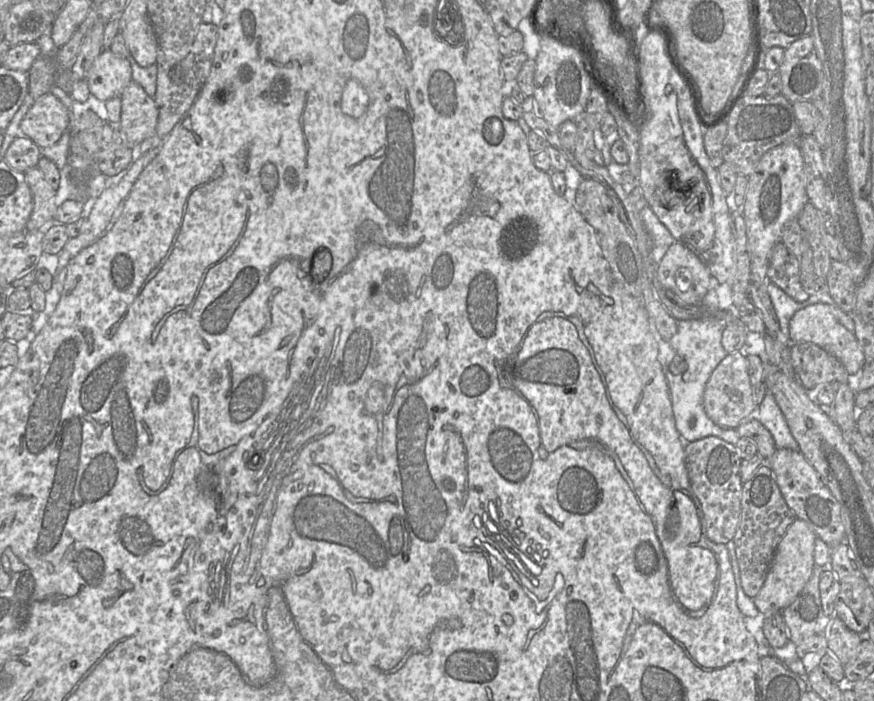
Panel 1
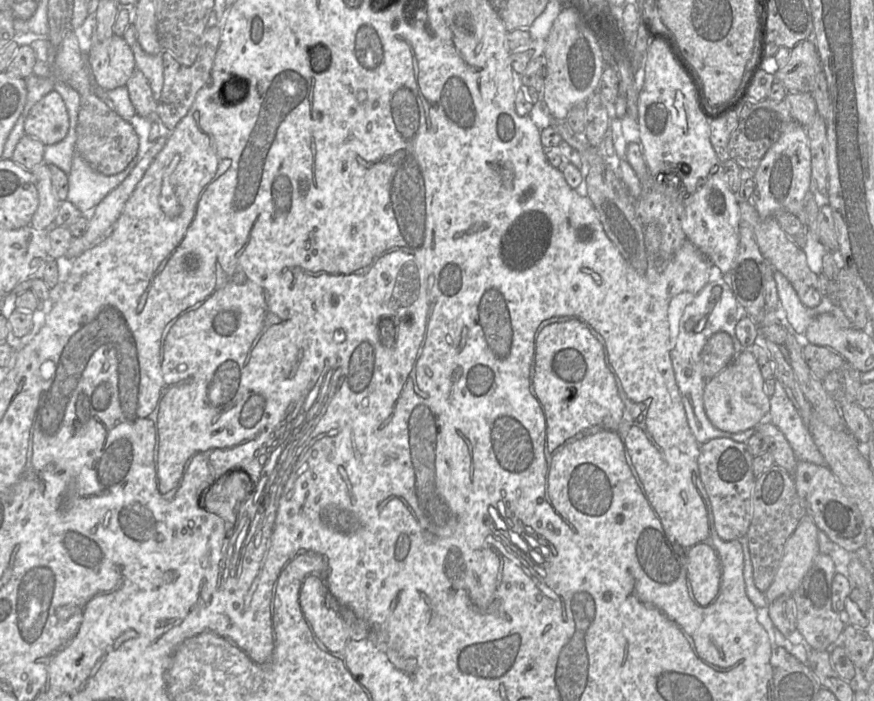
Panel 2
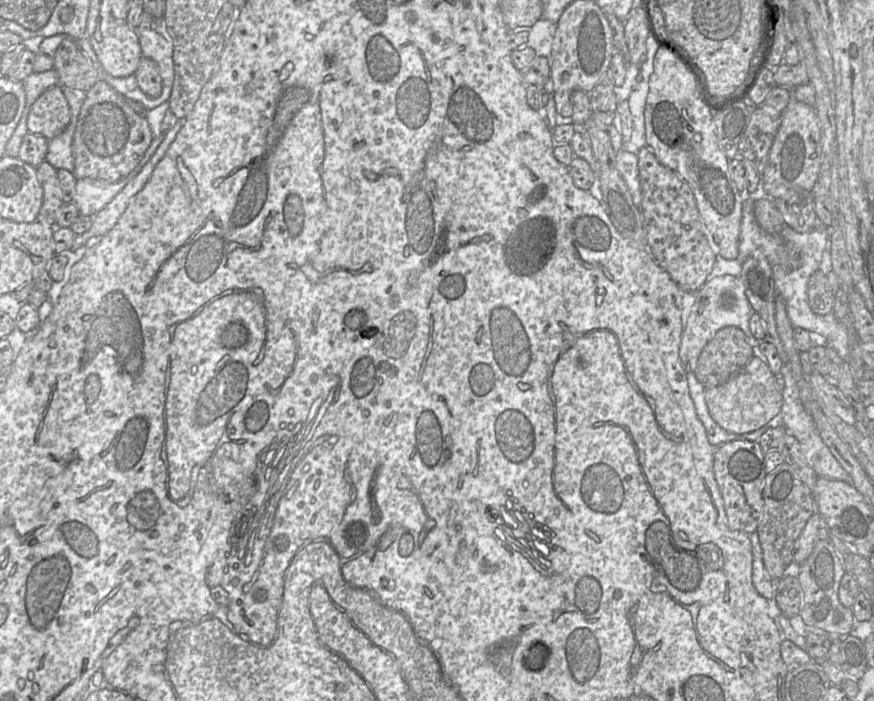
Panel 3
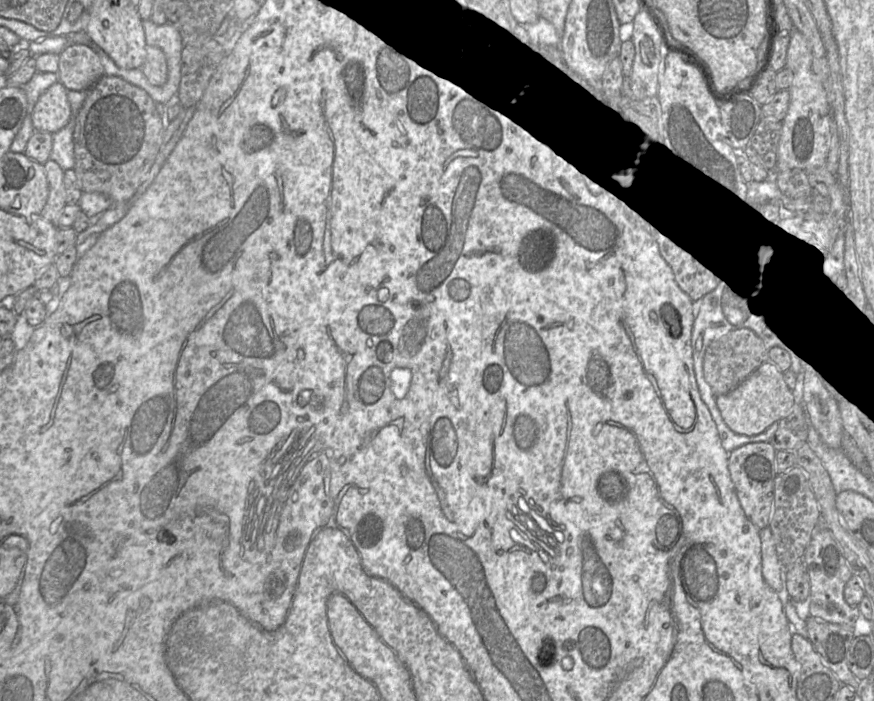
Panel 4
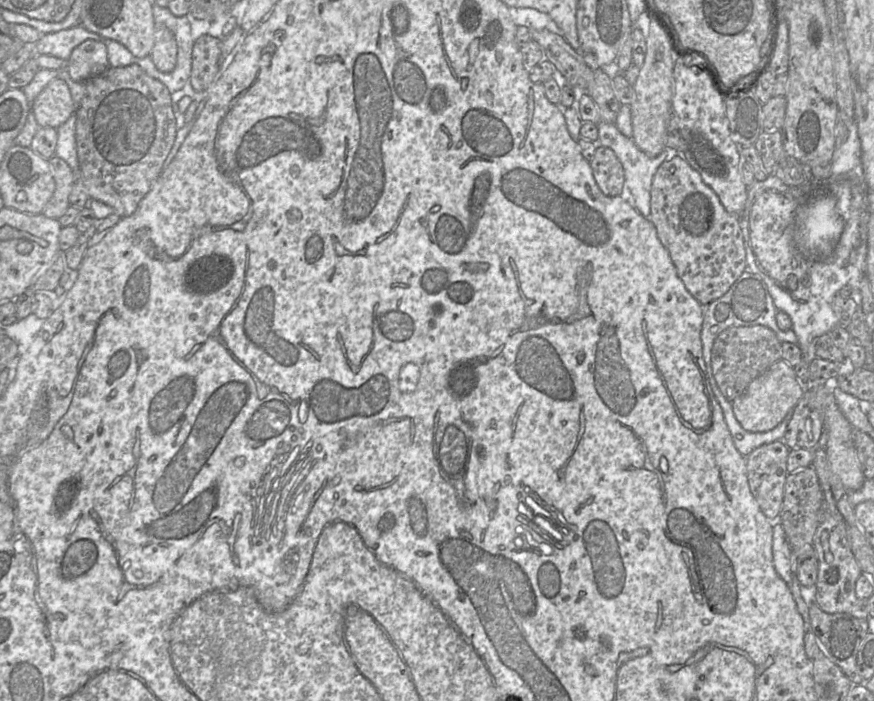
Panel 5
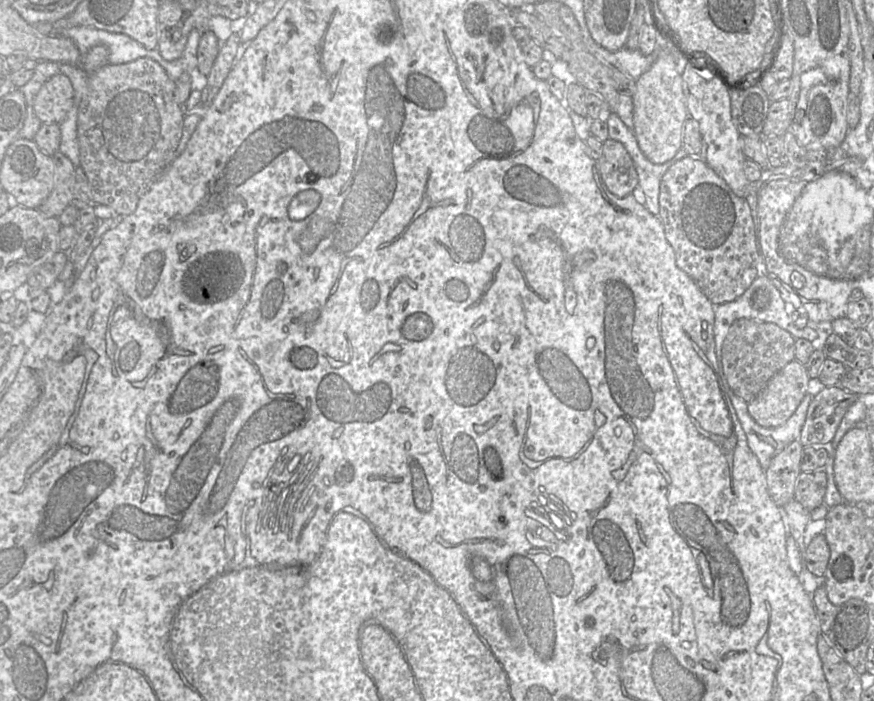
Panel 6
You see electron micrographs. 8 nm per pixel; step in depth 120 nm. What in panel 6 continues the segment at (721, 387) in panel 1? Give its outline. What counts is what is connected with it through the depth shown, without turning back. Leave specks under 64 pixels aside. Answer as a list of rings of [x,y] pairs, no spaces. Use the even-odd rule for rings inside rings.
[[[792,360],[769,380],[753,400],[748,402],[748,412],[760,426],[775,428],[785,423],[792,416],[807,393],[814,396],[823,387],[826,386],[817,379],[809,378],[805,365]]]

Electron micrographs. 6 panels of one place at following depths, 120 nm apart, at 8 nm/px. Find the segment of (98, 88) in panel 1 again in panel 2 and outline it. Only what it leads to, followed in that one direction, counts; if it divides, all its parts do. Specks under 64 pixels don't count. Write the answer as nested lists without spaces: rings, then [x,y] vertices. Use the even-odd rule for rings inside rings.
[[[122,36],[93,43],[88,53],[92,78],[106,91],[125,86],[136,68],[134,54]]]

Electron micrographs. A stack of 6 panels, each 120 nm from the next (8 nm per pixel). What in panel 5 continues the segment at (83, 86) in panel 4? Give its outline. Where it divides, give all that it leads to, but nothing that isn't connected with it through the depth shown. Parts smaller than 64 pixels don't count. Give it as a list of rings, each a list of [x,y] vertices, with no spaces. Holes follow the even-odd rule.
[[[85,40],[75,47],[66,61],[72,80],[86,82],[109,67],[106,46],[95,40]]]

